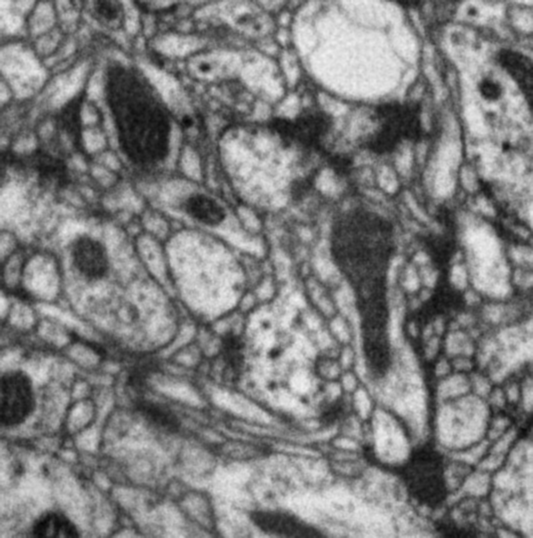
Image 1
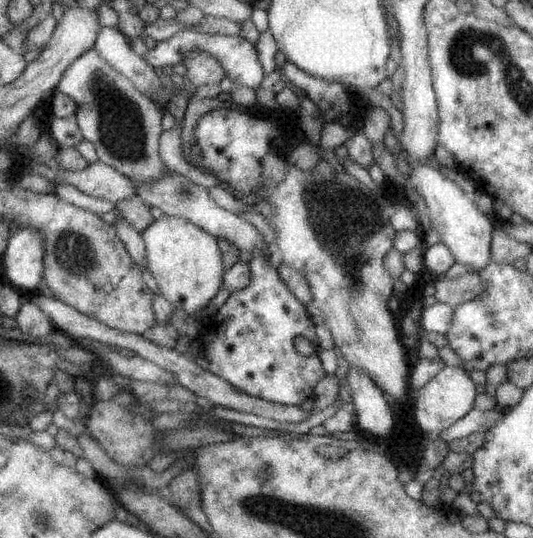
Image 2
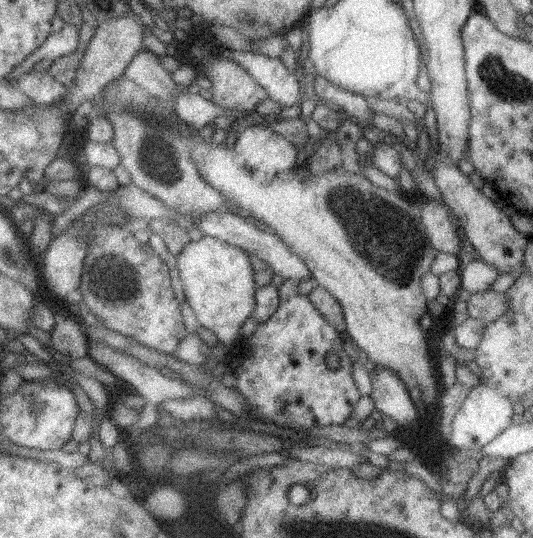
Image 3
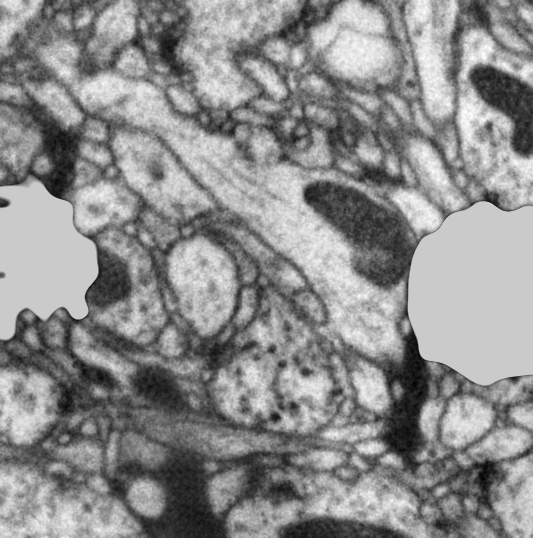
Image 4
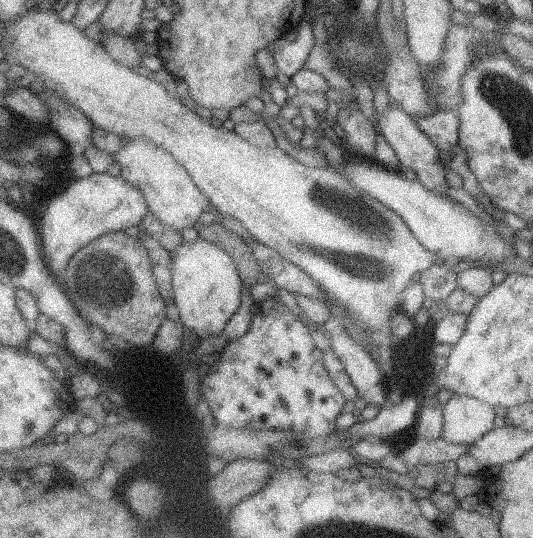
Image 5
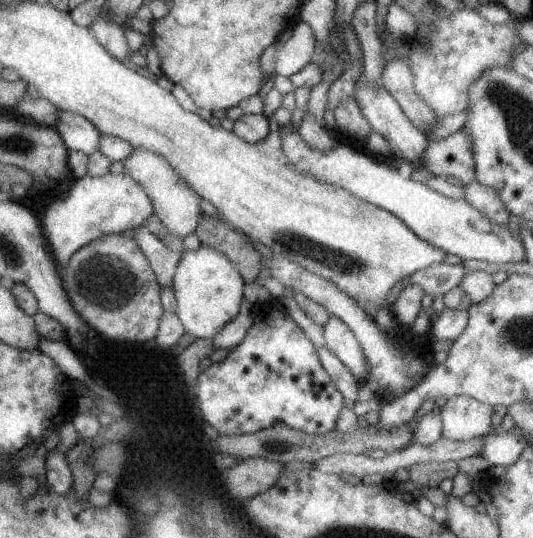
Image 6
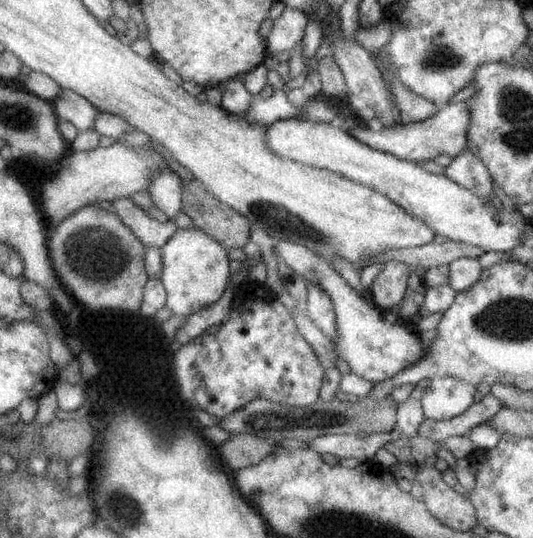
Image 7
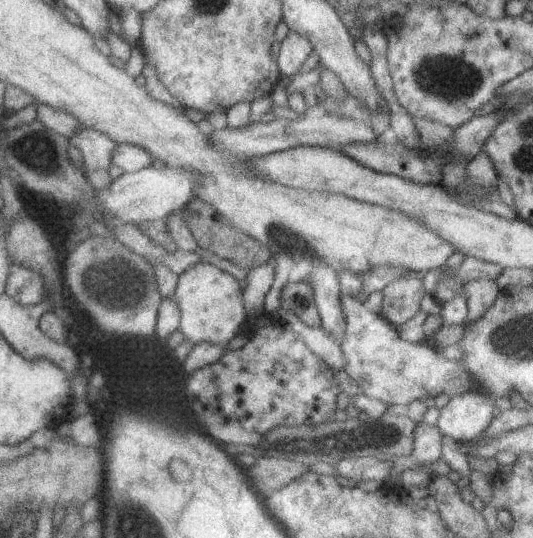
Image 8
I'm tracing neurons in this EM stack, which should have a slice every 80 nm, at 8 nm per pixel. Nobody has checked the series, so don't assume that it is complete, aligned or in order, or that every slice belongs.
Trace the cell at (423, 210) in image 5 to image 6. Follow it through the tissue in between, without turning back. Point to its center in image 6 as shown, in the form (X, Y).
(454, 225)

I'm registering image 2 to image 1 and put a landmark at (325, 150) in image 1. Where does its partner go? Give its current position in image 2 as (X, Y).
(301, 132)

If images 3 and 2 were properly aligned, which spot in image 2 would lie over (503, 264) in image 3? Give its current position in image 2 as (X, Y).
(468, 245)

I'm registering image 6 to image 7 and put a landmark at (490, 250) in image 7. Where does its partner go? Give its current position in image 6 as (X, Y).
(504, 268)

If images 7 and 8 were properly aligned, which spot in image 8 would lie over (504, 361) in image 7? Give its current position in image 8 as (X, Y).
(521, 378)

